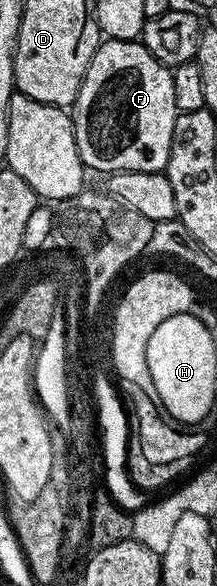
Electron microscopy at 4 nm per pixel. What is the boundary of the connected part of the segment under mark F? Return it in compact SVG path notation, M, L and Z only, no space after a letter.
M102 39L100 46L95 50L95 58L91 58L91 62L87 66L87 74L81 83L81 89L77 95L77 103L72 105L71 108L73 133L75 134L77 149L81 155L81 163L85 165L86 169L93 171L94 168L97 172L105 172L104 174L112 174L114 172L164 172L167 166L167 158L171 154L171 142L175 134L177 113L173 73L168 67L156 60L145 48L144 44L137 40Z

